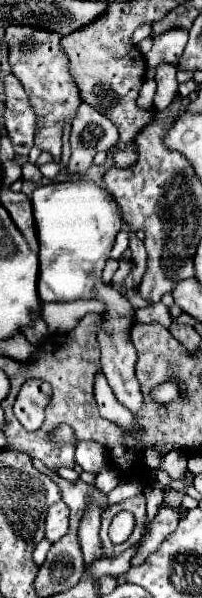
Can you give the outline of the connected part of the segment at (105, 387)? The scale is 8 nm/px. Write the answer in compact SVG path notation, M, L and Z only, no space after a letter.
M100 373L96 375L96 383L94 383L94 395L96 395L96 403L100 409L100 415L108 421L114 421L126 429L132 427L132 413L118 403L118 399L114 397L106 377Z

